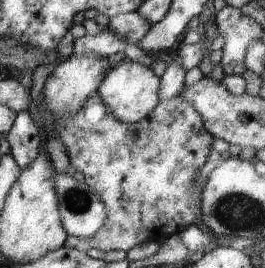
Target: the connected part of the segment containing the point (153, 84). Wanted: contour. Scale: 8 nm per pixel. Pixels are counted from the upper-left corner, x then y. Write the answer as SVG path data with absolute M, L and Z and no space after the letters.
M125 59L109 70L109 74L106 75L97 92L118 120L136 124L145 119L160 104L160 85L161 77L156 76L152 68Z

